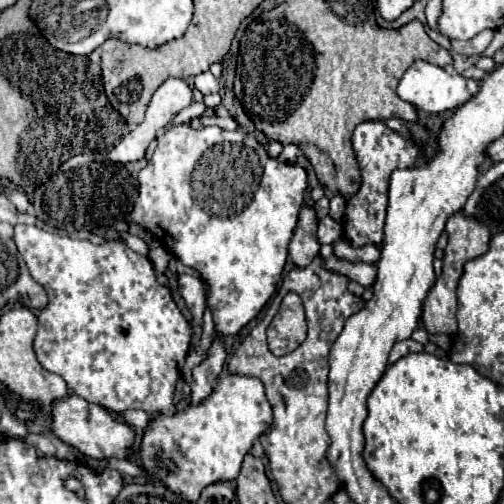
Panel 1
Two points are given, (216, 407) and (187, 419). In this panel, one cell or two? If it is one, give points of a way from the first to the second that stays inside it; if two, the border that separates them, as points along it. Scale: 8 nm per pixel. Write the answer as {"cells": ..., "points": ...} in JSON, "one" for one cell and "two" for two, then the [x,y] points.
{"cells":"one","points":[[204,417]]}

